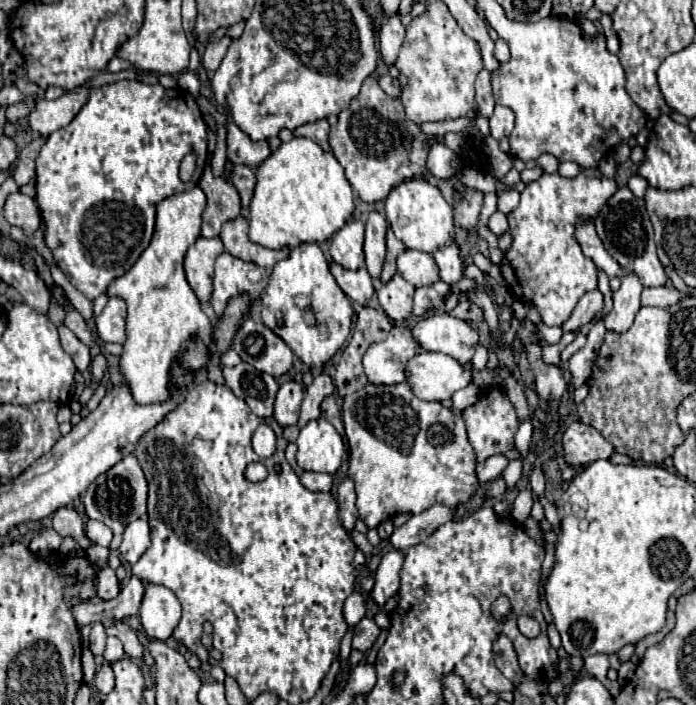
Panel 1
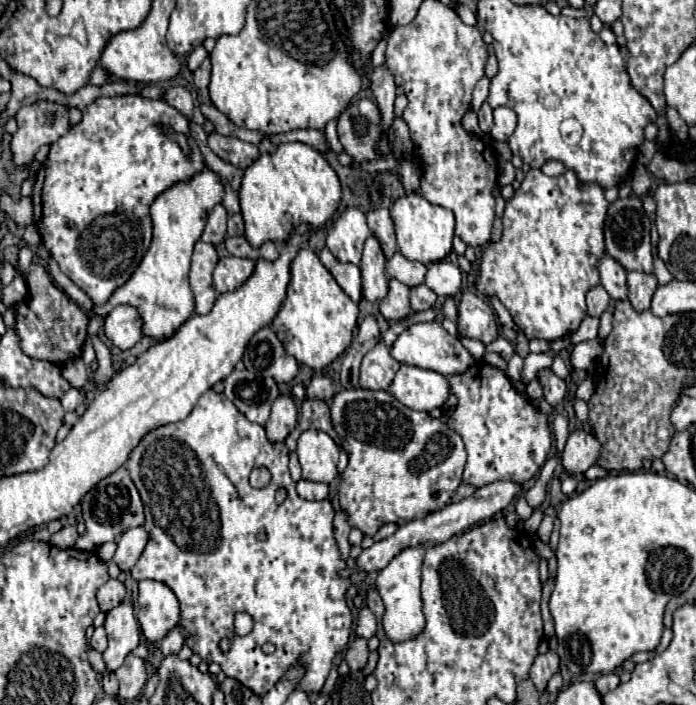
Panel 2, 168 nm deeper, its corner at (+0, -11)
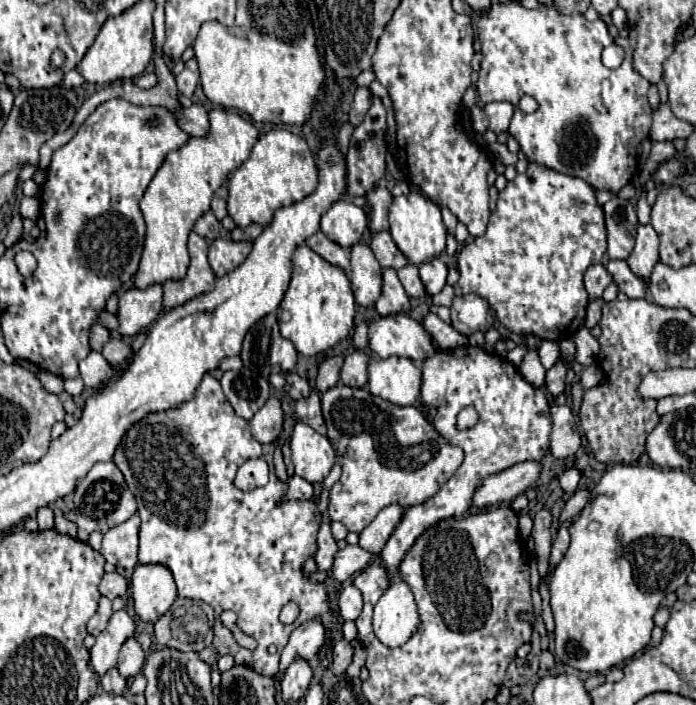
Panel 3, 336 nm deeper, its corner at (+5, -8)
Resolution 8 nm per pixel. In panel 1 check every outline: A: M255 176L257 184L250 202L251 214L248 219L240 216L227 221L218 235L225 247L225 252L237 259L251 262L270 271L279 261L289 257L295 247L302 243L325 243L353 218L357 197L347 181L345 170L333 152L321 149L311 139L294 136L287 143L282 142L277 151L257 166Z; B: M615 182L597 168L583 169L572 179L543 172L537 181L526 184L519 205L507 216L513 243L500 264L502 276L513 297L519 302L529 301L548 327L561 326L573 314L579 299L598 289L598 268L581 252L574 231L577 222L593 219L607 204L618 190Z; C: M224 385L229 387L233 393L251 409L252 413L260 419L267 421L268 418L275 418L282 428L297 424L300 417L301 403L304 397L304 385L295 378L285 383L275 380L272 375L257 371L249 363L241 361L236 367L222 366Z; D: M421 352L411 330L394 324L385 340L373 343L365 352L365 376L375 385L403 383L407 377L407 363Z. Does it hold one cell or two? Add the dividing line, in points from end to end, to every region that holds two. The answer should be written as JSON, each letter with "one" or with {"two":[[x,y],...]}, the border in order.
{"A":{"two":[[248,219],[247,235],[251,240],[268,248],[286,247],[290,251]]},"B":"one","C":{"two":[[280,383],[273,402],[273,417]]},"D":"one"}

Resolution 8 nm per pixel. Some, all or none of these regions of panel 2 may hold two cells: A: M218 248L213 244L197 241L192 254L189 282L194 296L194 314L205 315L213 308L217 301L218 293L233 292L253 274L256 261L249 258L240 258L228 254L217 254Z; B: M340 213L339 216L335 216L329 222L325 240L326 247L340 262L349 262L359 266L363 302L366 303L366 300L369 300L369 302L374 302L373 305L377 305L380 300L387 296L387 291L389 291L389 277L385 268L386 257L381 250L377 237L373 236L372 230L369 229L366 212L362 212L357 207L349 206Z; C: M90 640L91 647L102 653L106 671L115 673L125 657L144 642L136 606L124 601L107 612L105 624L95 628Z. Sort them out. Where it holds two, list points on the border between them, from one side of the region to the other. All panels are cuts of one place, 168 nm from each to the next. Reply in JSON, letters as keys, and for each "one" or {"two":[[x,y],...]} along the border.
{"A":{"two":[[221,254],[211,274],[212,285],[218,292]]},"B":{"two":[[372,235],[363,243],[358,265]]},"C":{"two":[[104,625],[107,645],[101,652]]}}

